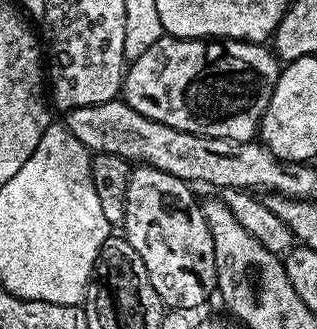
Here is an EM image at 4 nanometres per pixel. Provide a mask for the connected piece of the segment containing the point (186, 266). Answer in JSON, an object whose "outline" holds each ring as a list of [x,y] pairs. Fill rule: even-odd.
{"outline":[[[148,164],[133,167],[126,186],[122,235],[130,242],[130,246],[134,246],[134,250],[138,250],[138,258],[142,258],[146,274],[150,274],[150,286],[154,286],[158,298],[172,310],[200,308],[216,292],[214,240],[210,238],[201,201],[196,201],[196,196],[191,190],[193,191],[189,181],[174,178],[174,174],[166,174]]]}

